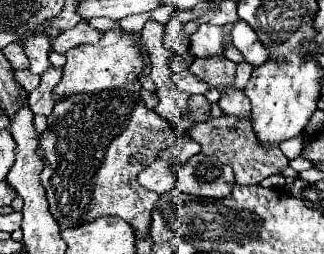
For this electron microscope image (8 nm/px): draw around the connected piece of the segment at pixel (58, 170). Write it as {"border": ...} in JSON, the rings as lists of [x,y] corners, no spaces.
{"border":[[[125,88],[87,96],[69,96],[67,100],[55,104],[53,112],[47,116],[47,130],[41,134],[39,150],[49,162],[49,168],[41,174],[41,182],[47,190],[47,202],[53,218],[61,224],[61,228],[77,228],[103,216],[119,216],[131,224],[137,238],[147,238],[151,212],[159,194],[145,190],[137,182],[137,176],[155,160],[157,152],[171,146],[175,138],[179,138],[177,130],[149,110],[137,92],[127,92]]]}

